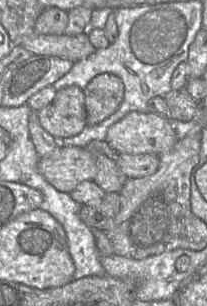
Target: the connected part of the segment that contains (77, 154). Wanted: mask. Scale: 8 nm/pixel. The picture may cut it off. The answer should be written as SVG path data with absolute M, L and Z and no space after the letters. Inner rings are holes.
M59 146L48 157L40 158L38 169L45 180L60 192L70 194L83 181L93 181L97 168L92 154L84 147Z

